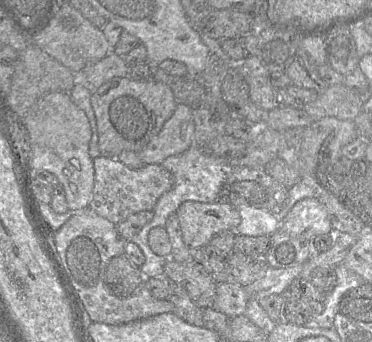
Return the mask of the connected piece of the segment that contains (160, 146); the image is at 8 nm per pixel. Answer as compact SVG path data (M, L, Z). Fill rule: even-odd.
M177 104L161 131L138 152L143 164L162 164L166 158L181 154L191 147L195 131L192 112L188 105Z

